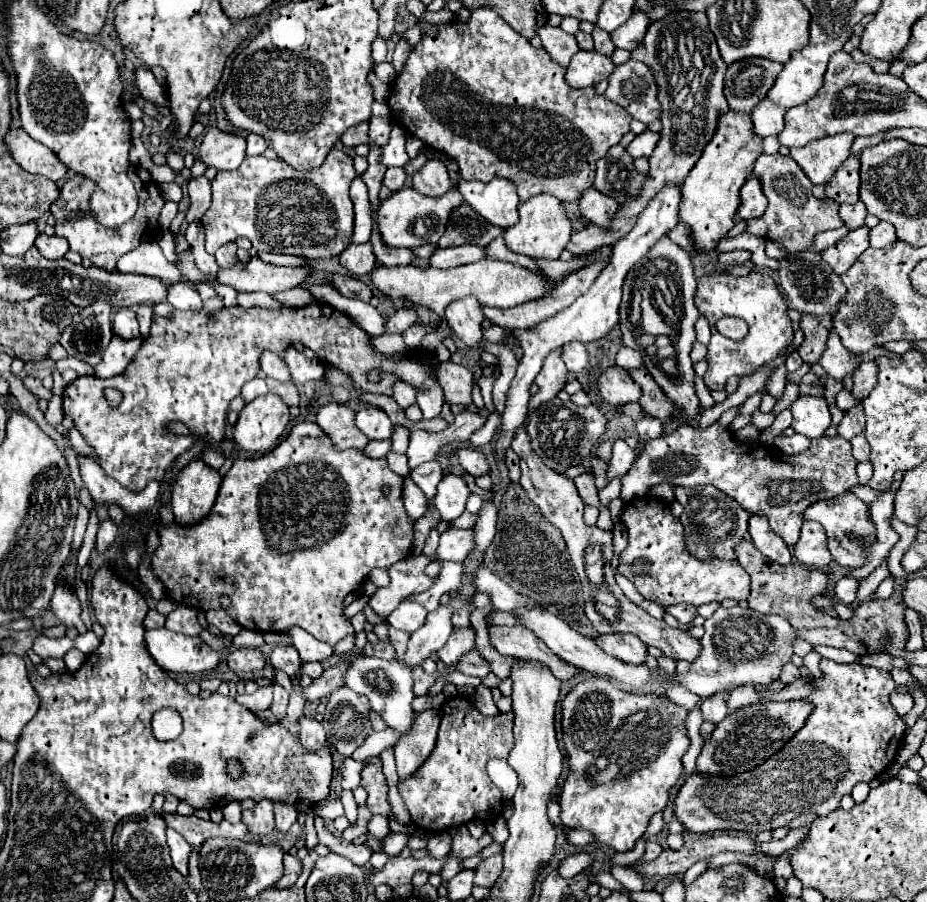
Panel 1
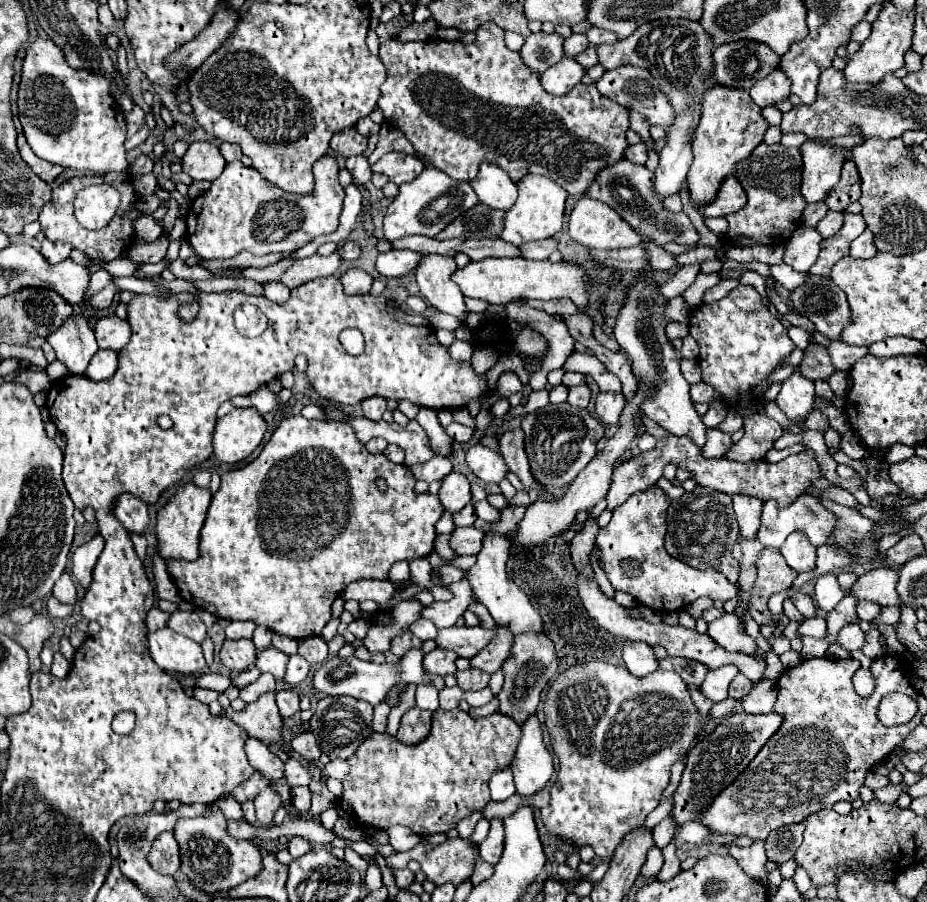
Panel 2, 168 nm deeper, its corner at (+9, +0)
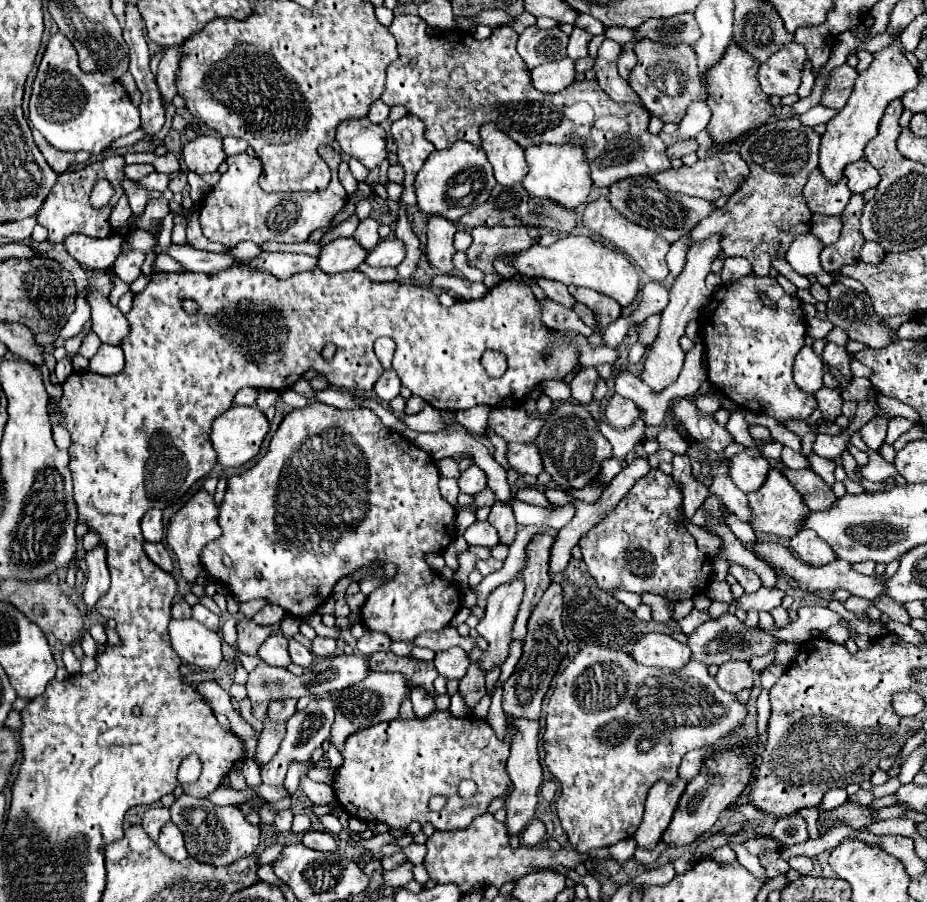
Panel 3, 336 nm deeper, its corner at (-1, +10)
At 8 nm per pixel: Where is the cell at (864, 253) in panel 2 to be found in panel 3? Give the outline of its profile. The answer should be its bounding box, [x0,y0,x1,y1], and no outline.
[861,240,885,264]

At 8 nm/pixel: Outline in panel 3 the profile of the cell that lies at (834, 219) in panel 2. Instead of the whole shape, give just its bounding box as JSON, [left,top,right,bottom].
[811,216,841,246]

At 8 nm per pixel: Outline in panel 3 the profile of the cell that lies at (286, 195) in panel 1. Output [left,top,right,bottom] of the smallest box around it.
[201,146,347,246]

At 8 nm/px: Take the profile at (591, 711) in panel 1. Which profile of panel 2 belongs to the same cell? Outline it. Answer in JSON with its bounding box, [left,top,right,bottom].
[541,662,711,858]

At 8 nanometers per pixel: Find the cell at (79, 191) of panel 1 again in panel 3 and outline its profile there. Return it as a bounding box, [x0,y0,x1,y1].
[37,156,127,242]

